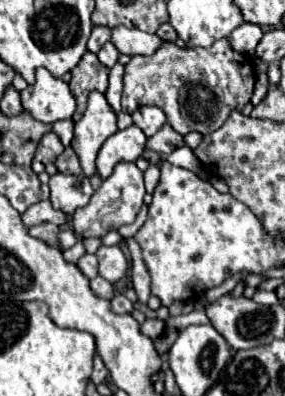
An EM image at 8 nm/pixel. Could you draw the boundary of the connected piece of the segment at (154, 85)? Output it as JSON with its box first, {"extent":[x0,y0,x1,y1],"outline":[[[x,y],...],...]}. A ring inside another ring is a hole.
{"extent":[123,38,255,134],"outline":[[[227,38],[217,40],[209,48],[179,48],[177,44],[165,42],[153,56],[133,56],[129,64],[125,66],[125,88],[123,88],[123,112],[133,114],[137,108],[153,104],[159,106],[167,122],[179,132],[179,134],[189,134],[189,132],[201,132],[209,134],[217,128],[223,126],[223,122],[229,118],[231,110],[243,110],[243,106],[251,100],[253,94],[253,84],[255,84],[255,68],[253,68],[253,58],[247,54],[235,52]]]}

